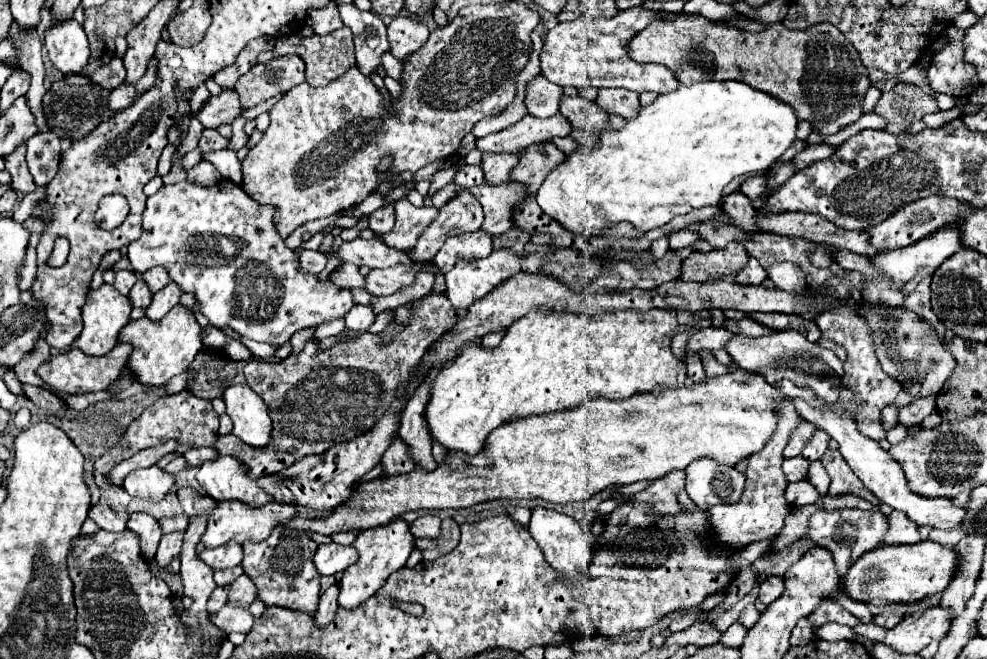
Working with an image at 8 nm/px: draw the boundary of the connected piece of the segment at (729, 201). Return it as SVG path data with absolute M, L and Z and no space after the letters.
M733 192L723 198L723 210L729 216L731 224L739 226L747 234L755 234L755 208L751 206L749 198L741 192Z

